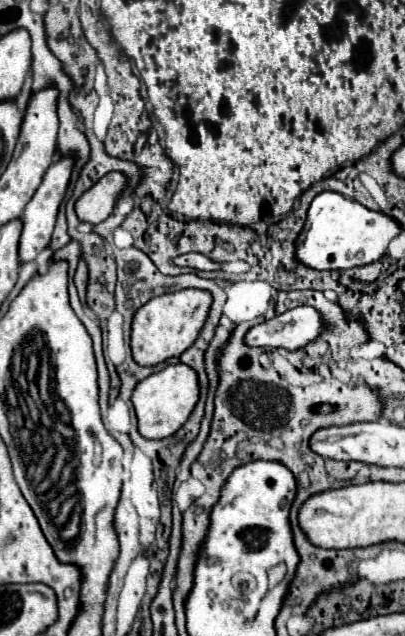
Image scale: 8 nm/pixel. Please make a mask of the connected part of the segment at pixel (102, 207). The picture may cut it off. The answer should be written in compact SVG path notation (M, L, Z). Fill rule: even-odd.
M107 173L91 189L87 189L75 201L75 213L81 221L97 225L109 217L115 207L115 201L125 187L125 177L121 173Z

